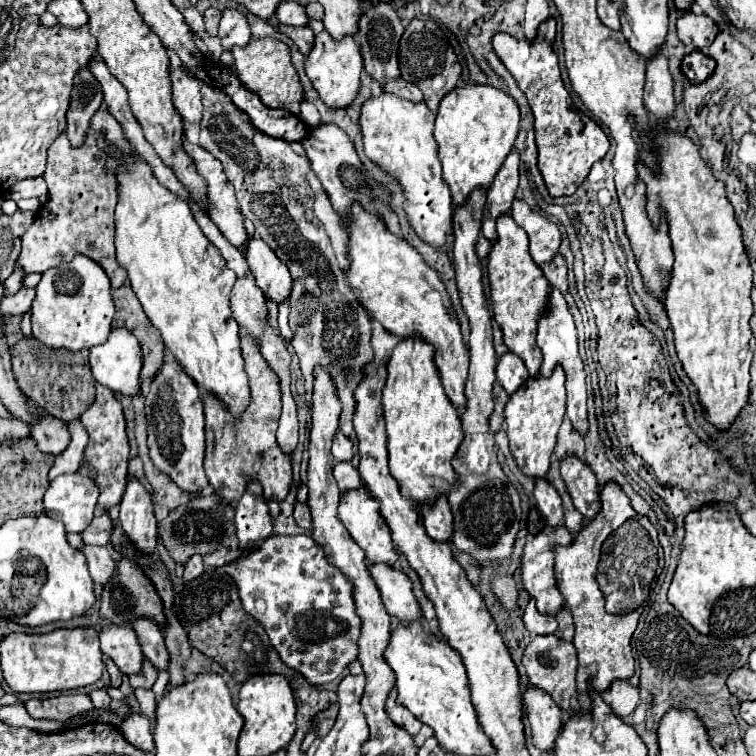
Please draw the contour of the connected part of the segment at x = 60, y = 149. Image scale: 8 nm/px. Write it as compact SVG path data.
M98 110L94 114L82 148L70 148L66 134L54 140L54 144L48 148L48 164L44 172L50 198L36 214L34 226L30 226L22 236L22 252L18 262L24 270L24 276L32 272L46 272L46 268L60 266L82 254L104 268L112 282L112 290L126 282L126 270L116 262L114 256L114 206L118 200L116 180L114 174L106 174L106 154L96 148L96 138L100 132L106 132L106 138L114 148L122 150L124 154L132 154L120 124L110 116L108 110Z

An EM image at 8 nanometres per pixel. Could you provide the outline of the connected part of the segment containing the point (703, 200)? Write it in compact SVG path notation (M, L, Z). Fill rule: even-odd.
M658 126L660 128L660 136L656 136L656 146L658 146L658 154L660 154L660 172L652 172L652 170L646 170L646 166L638 164L638 174L642 178L642 182L646 184L646 212L652 220L652 224L660 224L660 218L666 216L668 218L668 226L670 226L670 240L672 240L672 248L674 248L674 256L676 256L676 262L674 262L674 272L672 272L672 282L670 282L670 288L666 290L666 314L668 314L668 320L670 320L670 326L674 330L674 344L676 344L676 354L684 366L684 372L688 374L688 378L692 380L692 384L696 386L698 390L698 400L700 400L700 406L706 414L706 420L718 428L718 430L728 430L734 420L738 418L740 410L746 406L748 402L748 396L750 396L750 360L752 360L752 354L750 352L744 352L748 348L748 340L752 336L752 330L750 330L750 316L752 316L752 300L750 300L750 288L752 288L752 268L750 268L750 262L746 260L746 250L744 250L744 244L742 244L742 230L734 218L734 208L732 204L726 200L726 190L724 190L724 184L720 180L714 180L714 174L710 172L710 168L706 166L706 162L702 160L700 152L698 152L698 146L692 144L686 136L682 136L678 130L670 130L666 126Z

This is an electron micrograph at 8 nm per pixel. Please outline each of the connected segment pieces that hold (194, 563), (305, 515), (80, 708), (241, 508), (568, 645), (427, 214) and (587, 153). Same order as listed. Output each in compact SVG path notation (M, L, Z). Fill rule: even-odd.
M192 556L186 564L186 570L184 570L184 580L194 580L198 578L200 574L204 572L204 566L202 566L202 556Z
M296 502L296 508L294 508L294 518L296 518L296 524L304 529L311 529L312 516L310 516L310 508L306 504L300 504Z
M60 694L56 698L46 698L46 700L38 698L28 700L26 710L36 720L64 722L78 714L94 710L94 704L86 694Z
M250 478L242 498L236 504L236 534L246 550L258 548L258 542L272 534L272 518L268 512L268 502L262 494L258 480Z
M546 634L546 636L534 636L532 642L524 650L522 664L526 668L528 680L532 686L544 690L546 694L552 696L552 700L564 708L568 716L574 716L574 708L570 706L570 698L576 694L576 648L572 642L564 642L556 634Z
M382 92L362 106L360 128L364 134L366 156L380 166L382 172L392 176L404 192L404 210L410 228L426 244L436 250L448 252L448 238L452 236L452 198L446 180L442 178L442 164L438 158L438 144L434 140L434 114L426 104L400 100L394 94Z
M550 18L540 24L534 40L518 40L510 34L496 34L492 46L502 64L510 70L520 90L526 94L534 114L538 168L544 176L550 196L570 196L584 182L594 162L602 160L610 148L608 136L591 118L572 106L570 94L562 84L558 56L552 50L556 36L556 20Z

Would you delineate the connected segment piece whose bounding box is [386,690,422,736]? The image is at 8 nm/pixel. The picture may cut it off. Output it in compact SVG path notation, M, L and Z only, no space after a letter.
M392 690L392 692L388 694L386 714L390 716L390 720L392 720L396 726L400 726L400 728L404 728L408 734L416 736L418 730L422 728L422 722L420 722L418 718L414 718L412 712L408 712L408 708L402 708L400 704L396 704L396 694L398 694L396 690Z

